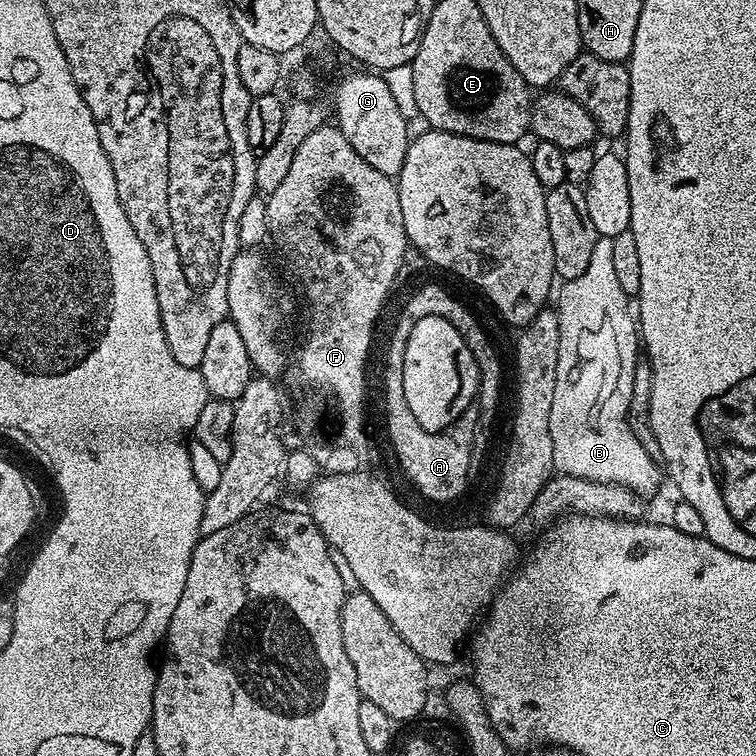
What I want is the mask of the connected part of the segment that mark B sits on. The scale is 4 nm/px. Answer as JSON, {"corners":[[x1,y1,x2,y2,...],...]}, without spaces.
{"corners":[[608,238,597,239,594,246,594,254,590,254,590,263,586,265,586,270,582,274,578,274,578,278,563,281,564,289,560,292,560,304,558,303,558,322,560,323,560,341,558,342,558,374,554,382,554,406,550,406,550,424,564,424,564,428,560,428,560,432,550,432,550,438,556,436,554,444,554,458,552,459,555,471,566,475,577,476,580,479,593,480,596,483,617,484,620,487,629,488,630,491,638,496,645,498,651,497,650,494,660,484,660,472,662,476,662,468,659,463,653,461,646,454,645,447,634,438,634,430,630,430,630,422,628,421,628,407,632,401,632,385,626,382,626,374,624,378,624,360,620,357,620,344,616,341,616,328,612,325,612,320,608,317,608,296,624,296,622,286,618,286,618,277,614,275,614,265,612,263,612,242]]}

